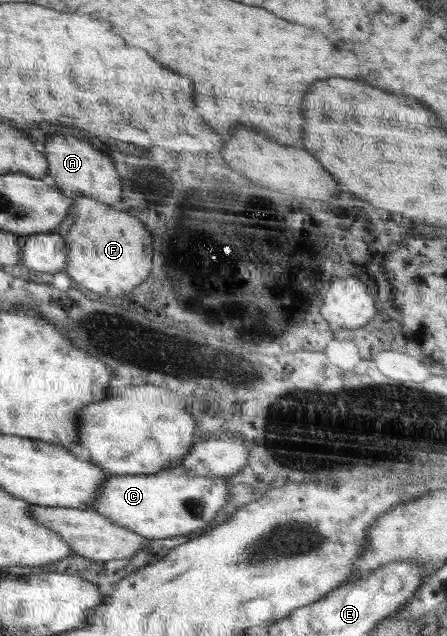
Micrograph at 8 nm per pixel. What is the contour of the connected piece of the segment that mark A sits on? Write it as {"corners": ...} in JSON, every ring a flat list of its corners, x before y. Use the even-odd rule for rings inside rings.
{"corners":[[54,136,50,140,46,140,46,154,48,158,48,166,50,166,50,176,54,178,54,182,58,184,58,188,64,189,82,196,82,194,104,204,114,204,122,198,122,184,120,184,120,176,112,166,112,160,108,156,104,156,100,150,94,150,90,144,80,142,74,136],[68,186,76,186,80,192,68,188]]}

